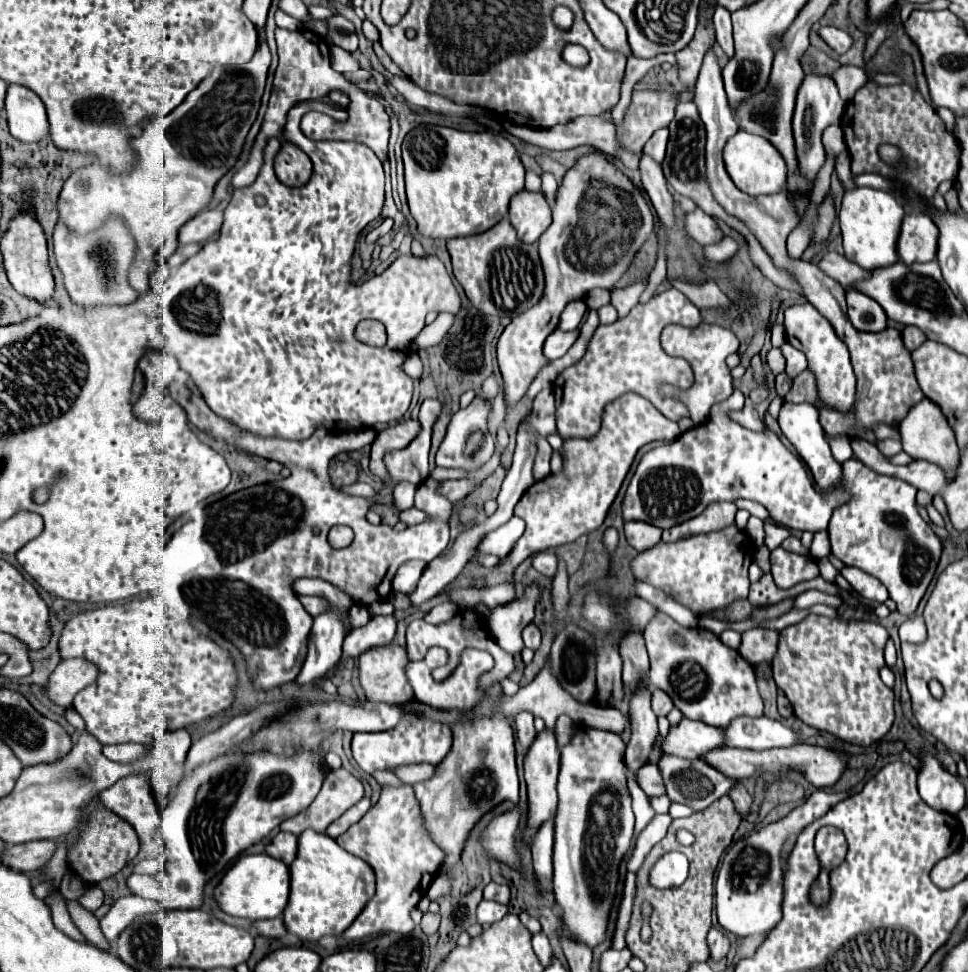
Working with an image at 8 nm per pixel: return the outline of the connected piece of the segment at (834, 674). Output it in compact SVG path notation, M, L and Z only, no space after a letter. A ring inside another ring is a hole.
M809 613L803 621L779 631L777 653L773 657L773 679L777 687L781 687L787 699L791 701L795 717L799 717L803 723L819 731L829 731L831 735L847 743L869 747L871 743L883 739L889 733L895 719L893 689L889 689L879 679L879 669L885 667L883 647L887 639L889 633L879 623L841 621Z

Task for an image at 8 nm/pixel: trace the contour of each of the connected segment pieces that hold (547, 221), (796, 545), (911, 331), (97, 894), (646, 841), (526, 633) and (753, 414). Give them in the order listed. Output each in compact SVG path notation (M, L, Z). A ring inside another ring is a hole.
M519 191L511 197L509 219L523 243L535 243L551 225L551 209L541 191Z
M791 535L787 541L783 541L783 543L781 543L781 547L783 547L783 549L787 549L787 551L791 551L791 553L799 553L799 555L805 555L807 559L815 561L815 559L811 557L809 549L807 549L807 547L803 547L803 545L801 545L801 541L799 541L797 537L793 537L793 535Z
M905 327L905 329L901 331L901 337L903 337L903 345L905 345L909 351L917 349L917 347L925 341L923 333L921 333L919 329L915 329L915 327Z
M91 885L79 899L77 899L87 911L95 911L97 907L103 905L103 891L97 887L97 885Z
M655 815L655 817L647 823L647 827L645 827L645 829L639 833L639 837L637 837L637 843L635 843L635 847L633 847L631 857L629 857L627 863L625 863L627 871L633 871L633 873L635 873L635 871L639 869L639 865L643 863L643 859L645 859L645 855L651 851L651 847L665 837L665 833L667 833L667 829L669 829L669 823L671 823L671 817L669 817L669 815Z
M529 623L529 625L523 629L523 641L525 641L525 647L529 647L529 649L533 649L533 651L539 649L541 633L539 633L539 629L537 629L533 623Z
M745 405L741 411L731 413L731 419L735 419L739 425L743 425L743 427L747 427L747 429L751 429L751 431L763 431L763 429L765 429L765 425L763 425L763 421L759 419L755 407L749 407L749 405Z

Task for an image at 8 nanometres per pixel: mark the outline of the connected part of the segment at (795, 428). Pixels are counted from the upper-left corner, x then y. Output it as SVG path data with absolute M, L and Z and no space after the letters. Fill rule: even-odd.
M785 403L781 407L781 413L779 413L779 427L781 427L783 435L795 445L797 453L801 455L801 459L809 467L815 483L821 489L837 489L843 483L843 467L831 455L829 443L823 437L823 427L819 423L819 411L815 409L815 405L811 405L811 403L799 403L799 405L797 403Z

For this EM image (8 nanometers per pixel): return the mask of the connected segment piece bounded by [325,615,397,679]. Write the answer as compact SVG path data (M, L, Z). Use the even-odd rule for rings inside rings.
M387 615L387 617L371 617L371 621L365 627L353 629L343 641L343 655L341 655L339 663L335 665L335 669L331 673L325 675L325 679L331 679L337 671L337 667L341 667L345 663L345 659L359 657L373 647L389 645L395 637L395 625L397 625L395 617Z

